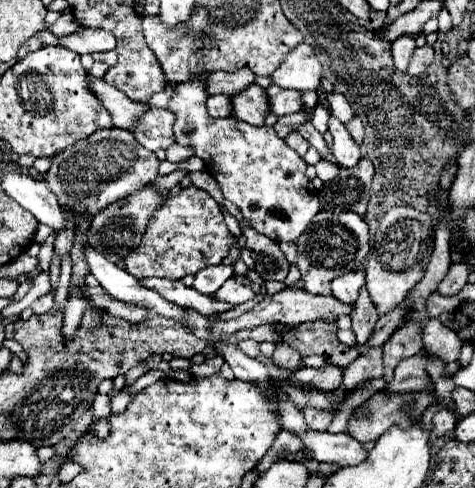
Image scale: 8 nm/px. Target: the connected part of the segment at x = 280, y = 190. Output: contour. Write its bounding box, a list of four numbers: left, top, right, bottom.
[169,72,319,242]

